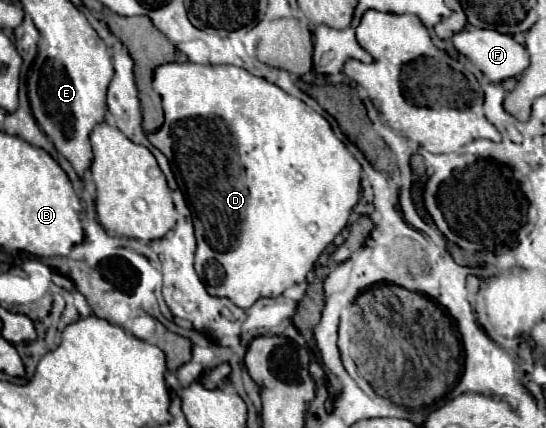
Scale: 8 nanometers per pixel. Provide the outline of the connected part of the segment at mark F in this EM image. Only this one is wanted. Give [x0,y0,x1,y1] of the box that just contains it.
[453,27,529,83]

